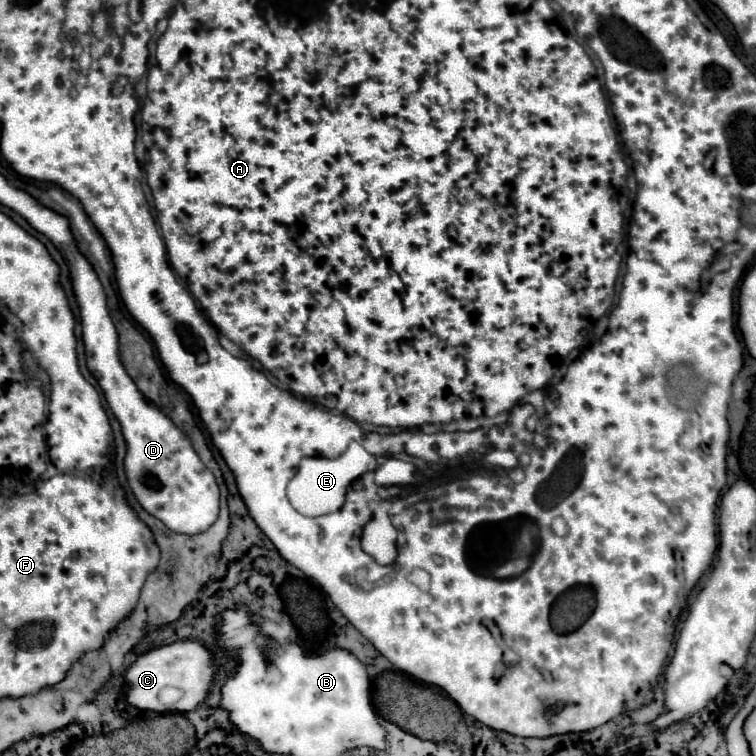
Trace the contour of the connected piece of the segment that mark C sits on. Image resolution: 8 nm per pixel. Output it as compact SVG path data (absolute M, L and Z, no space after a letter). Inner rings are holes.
M177 641L139 655L125 671L121 693L129 705L143 711L187 713L205 701L215 669L211 653L199 641Z

